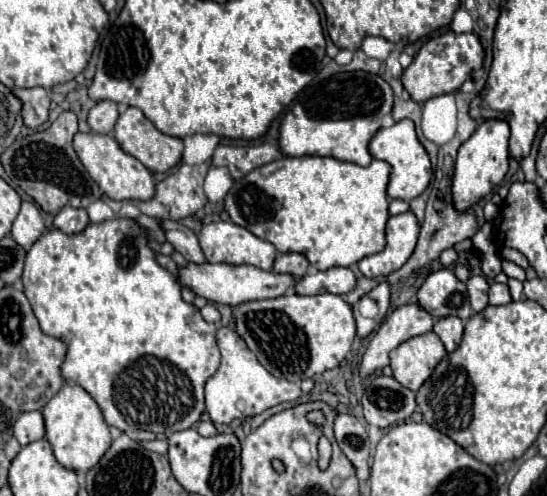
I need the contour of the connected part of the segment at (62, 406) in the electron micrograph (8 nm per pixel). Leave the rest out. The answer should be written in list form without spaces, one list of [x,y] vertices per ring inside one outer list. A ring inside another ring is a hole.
[[[64,383],[64,387],[44,405],[42,415],[46,423],[46,439],[50,441],[58,463],[64,465],[66,469],[74,469],[74,471],[92,469],[102,459],[108,445],[112,443],[110,429],[102,417],[100,407],[76,383]]]

